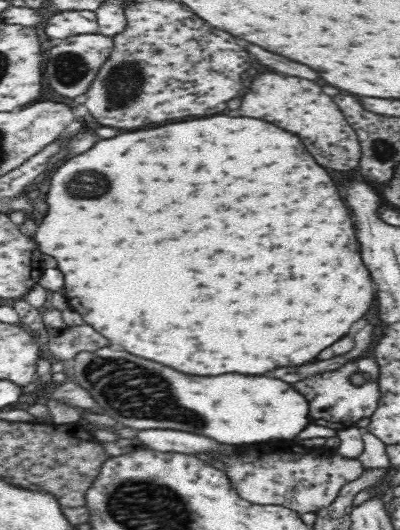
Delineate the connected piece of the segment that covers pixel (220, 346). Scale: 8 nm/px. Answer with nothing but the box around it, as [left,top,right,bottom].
[35,115,374,375]

